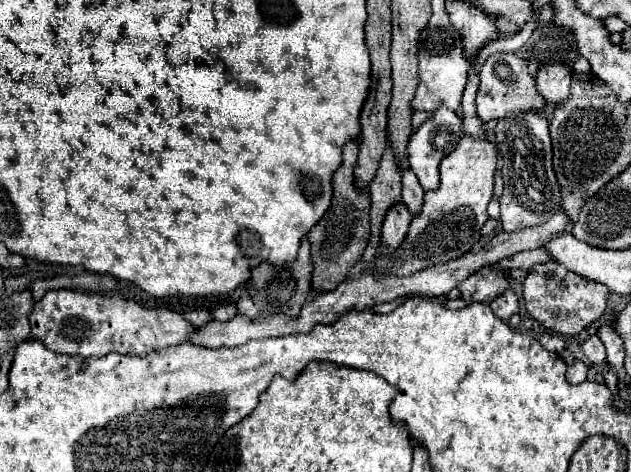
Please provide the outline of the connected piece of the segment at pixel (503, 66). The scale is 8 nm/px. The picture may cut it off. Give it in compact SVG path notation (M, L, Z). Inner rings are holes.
M509 53L489 55L481 67L479 77L481 77L481 85L477 93L477 113L479 117L483 117L483 121L509 117L517 111L529 111L529 109L541 111L545 107L545 101L539 95L535 81L527 73L525 59L519 55L509 55Z

